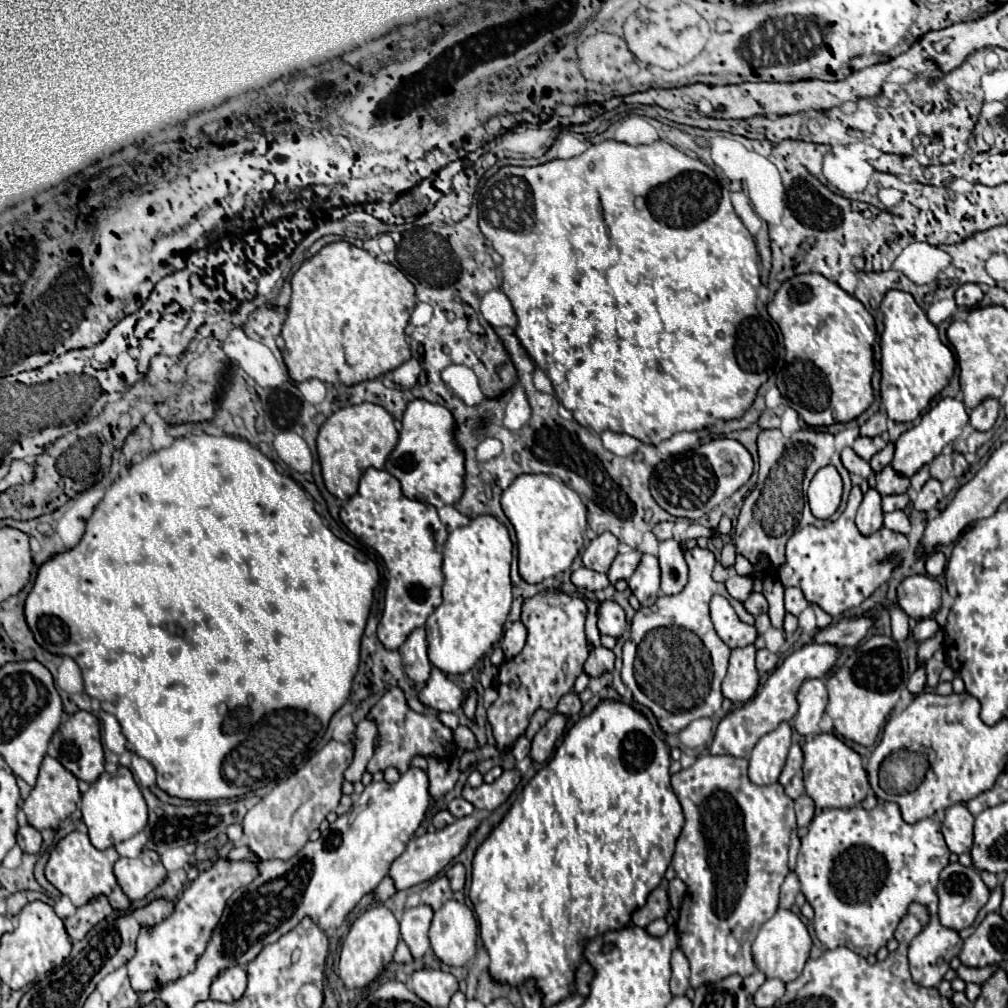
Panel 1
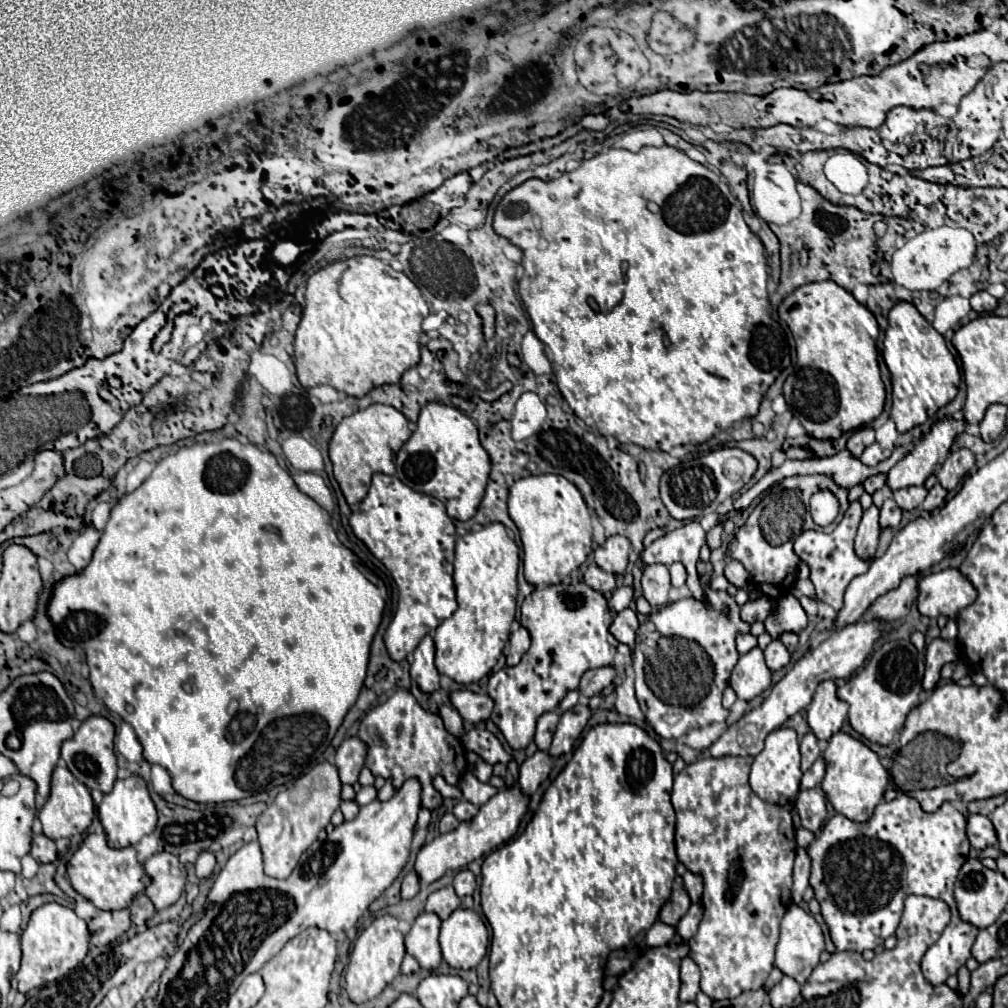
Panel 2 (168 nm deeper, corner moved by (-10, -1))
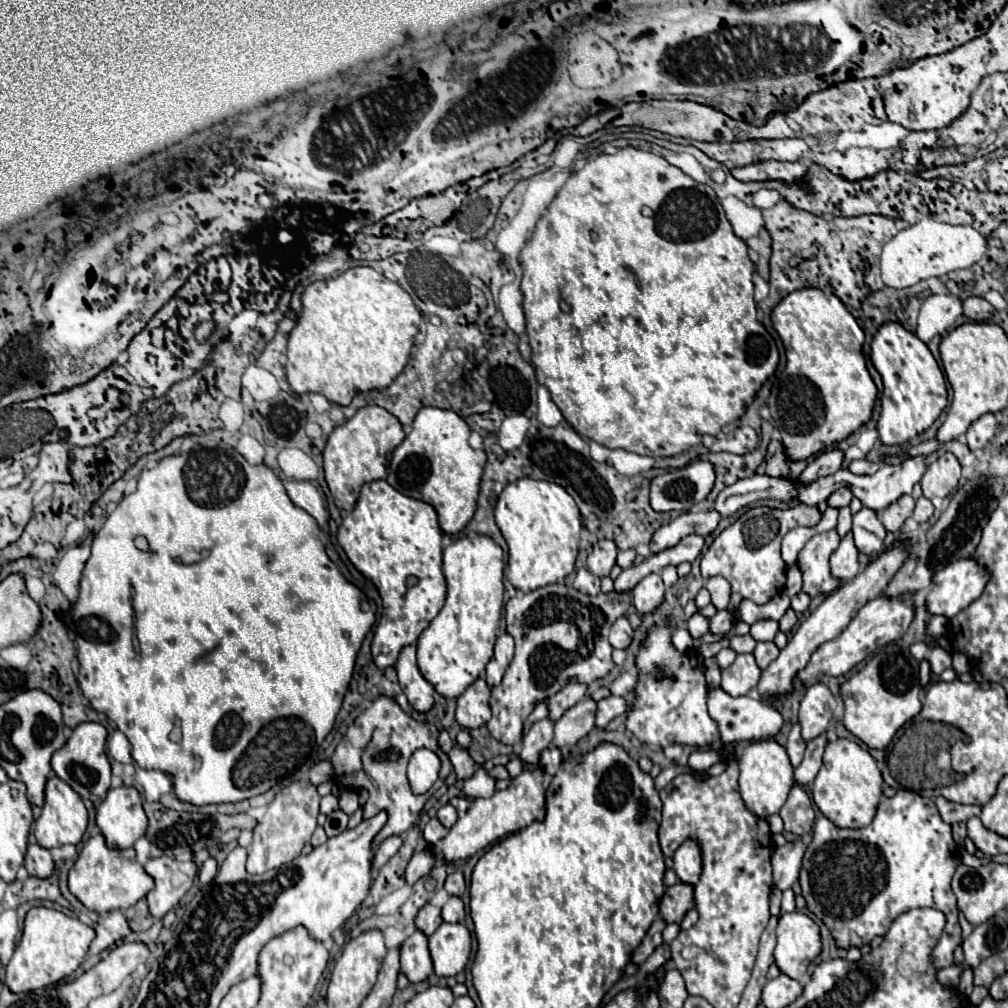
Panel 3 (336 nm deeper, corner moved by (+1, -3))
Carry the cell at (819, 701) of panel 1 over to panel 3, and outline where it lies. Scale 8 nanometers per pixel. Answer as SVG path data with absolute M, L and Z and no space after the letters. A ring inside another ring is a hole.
M816 681L806 689L806 695L800 701L800 711L798 711L798 723L802 727L802 737L806 741L812 741L824 733L834 705L836 697L822 681Z

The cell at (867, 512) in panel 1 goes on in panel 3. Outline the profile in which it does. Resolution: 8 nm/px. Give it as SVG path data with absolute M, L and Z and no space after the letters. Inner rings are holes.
M852 531L840 541L840 547L830 557L830 569L834 577L844 581L856 577L856 573L860 571L858 551L856 551L856 545L852 543Z

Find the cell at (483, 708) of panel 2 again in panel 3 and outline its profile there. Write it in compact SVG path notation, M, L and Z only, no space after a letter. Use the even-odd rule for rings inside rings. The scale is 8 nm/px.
M484 679L472 683L456 701L456 721L464 729L478 729L490 719L490 687Z

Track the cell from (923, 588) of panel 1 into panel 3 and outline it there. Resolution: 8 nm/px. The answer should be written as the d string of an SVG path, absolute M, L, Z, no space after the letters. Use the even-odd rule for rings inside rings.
M970 557L950 563L932 577L934 587L926 597L926 609L952 619L982 595L988 577L988 571Z

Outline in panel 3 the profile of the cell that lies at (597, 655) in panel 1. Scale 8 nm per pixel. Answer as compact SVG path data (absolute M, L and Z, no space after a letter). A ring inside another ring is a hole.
M568 683L556 695L552 695L548 699L548 703L550 703L550 721L558 721L566 709L570 709L578 701L582 701L586 691L588 691L586 683Z

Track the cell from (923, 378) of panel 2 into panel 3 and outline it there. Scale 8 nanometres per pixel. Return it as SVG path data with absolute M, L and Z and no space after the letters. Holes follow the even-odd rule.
M896 321L884 323L872 339L872 365L882 377L884 393L881 398L878 433L886 445L906 443L918 433L926 431L948 403L946 381L940 365L932 357L928 345Z

